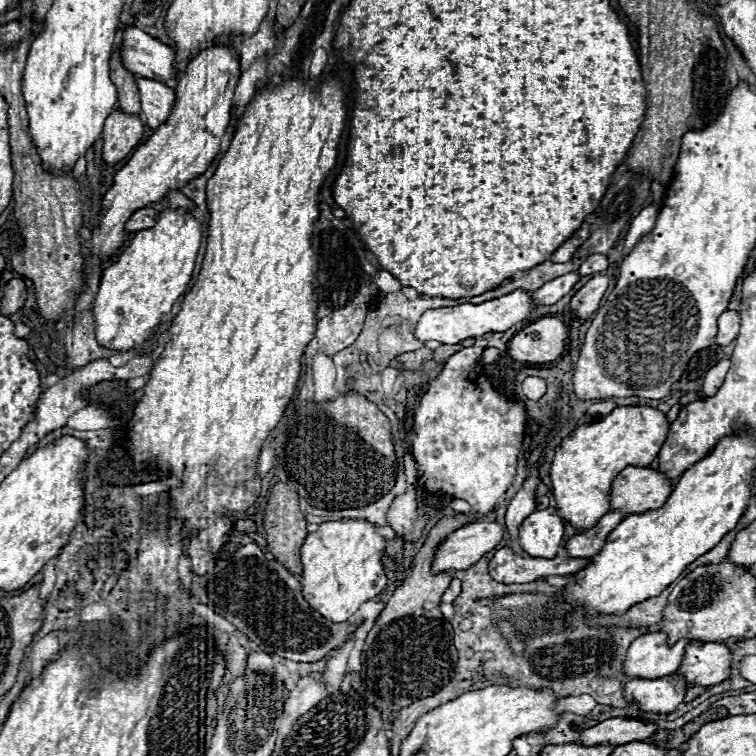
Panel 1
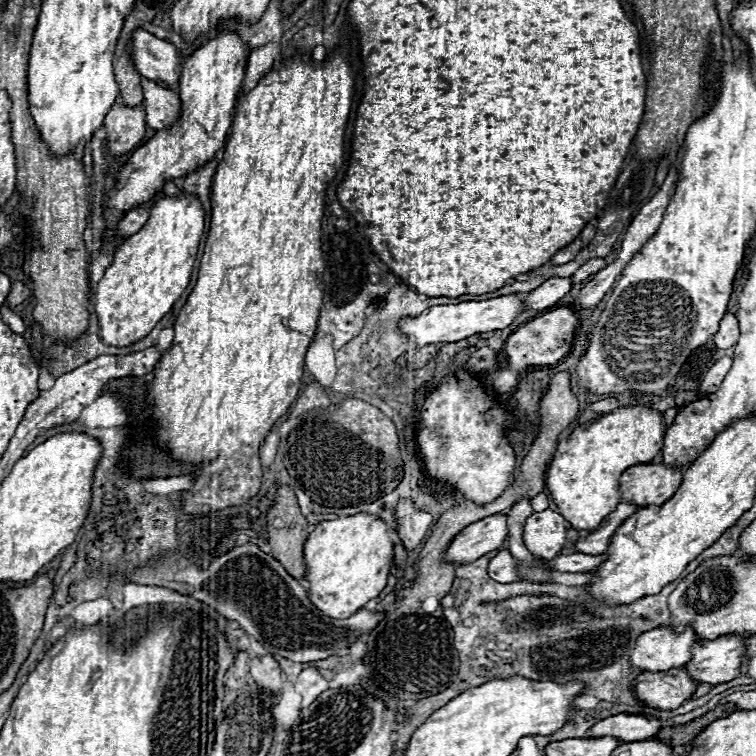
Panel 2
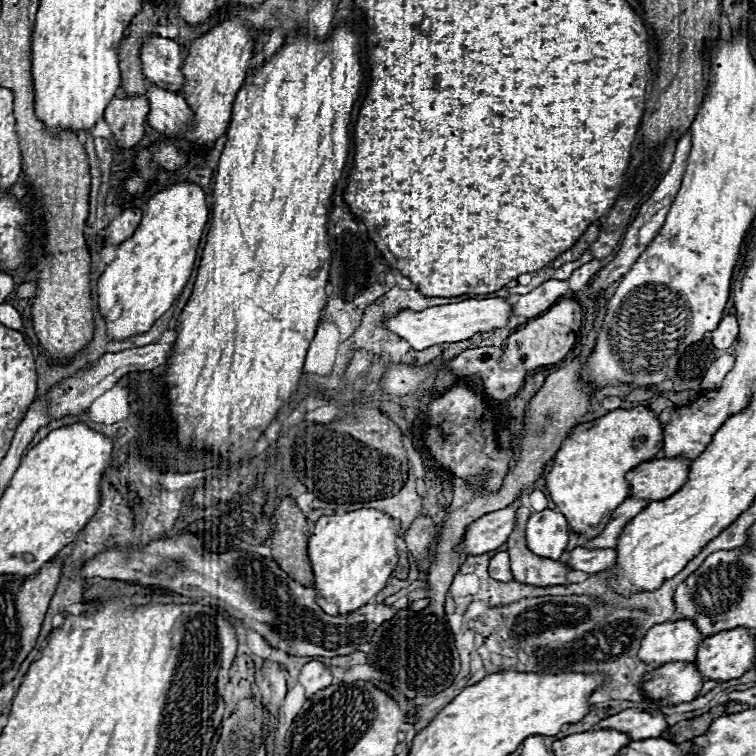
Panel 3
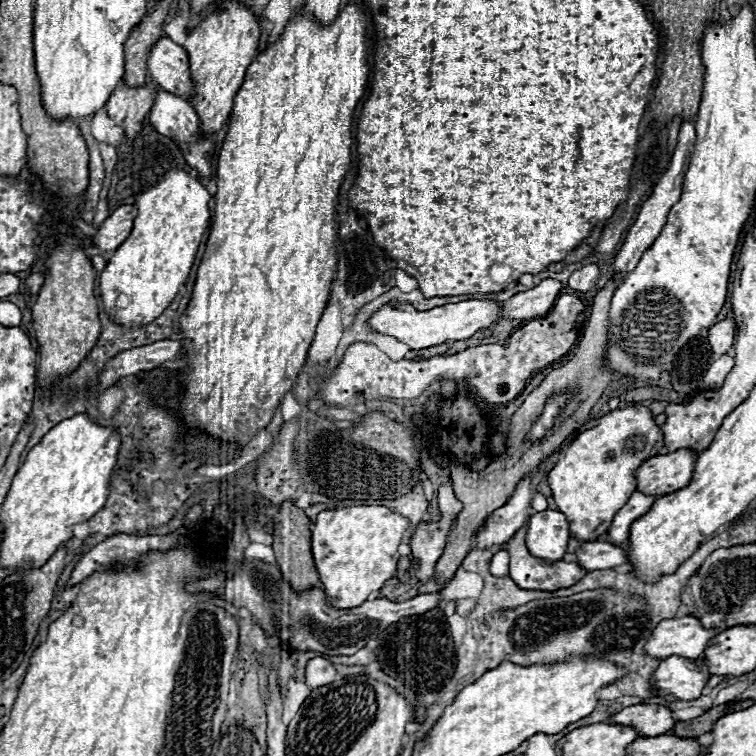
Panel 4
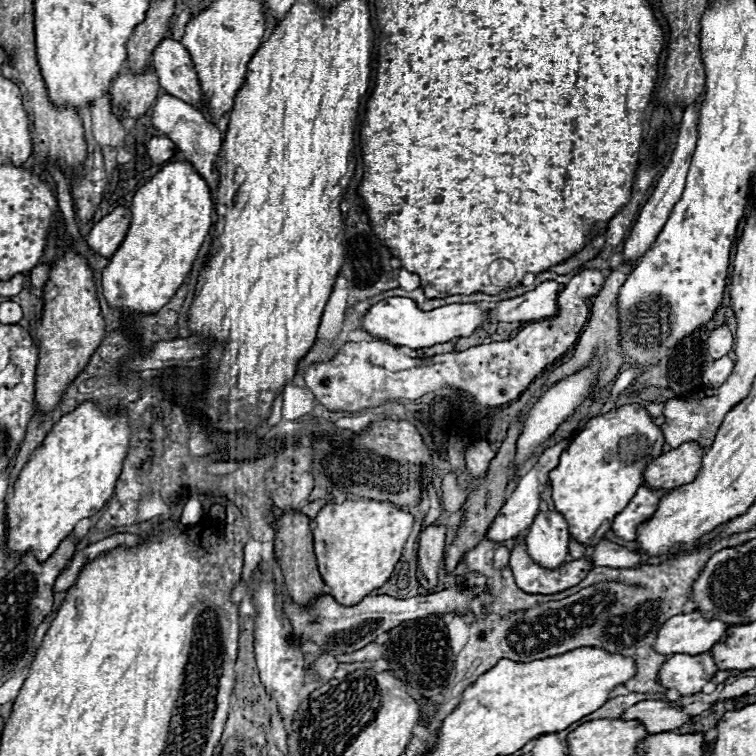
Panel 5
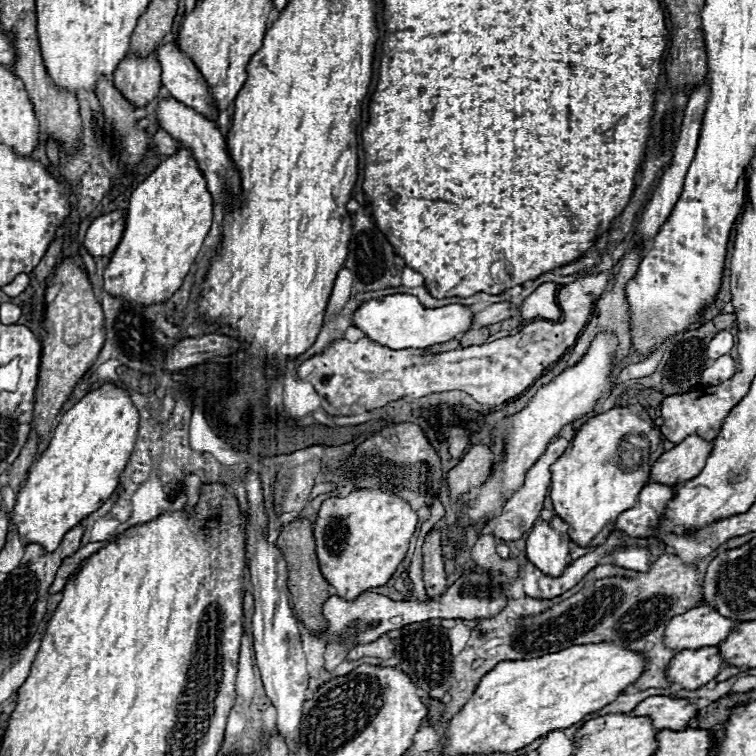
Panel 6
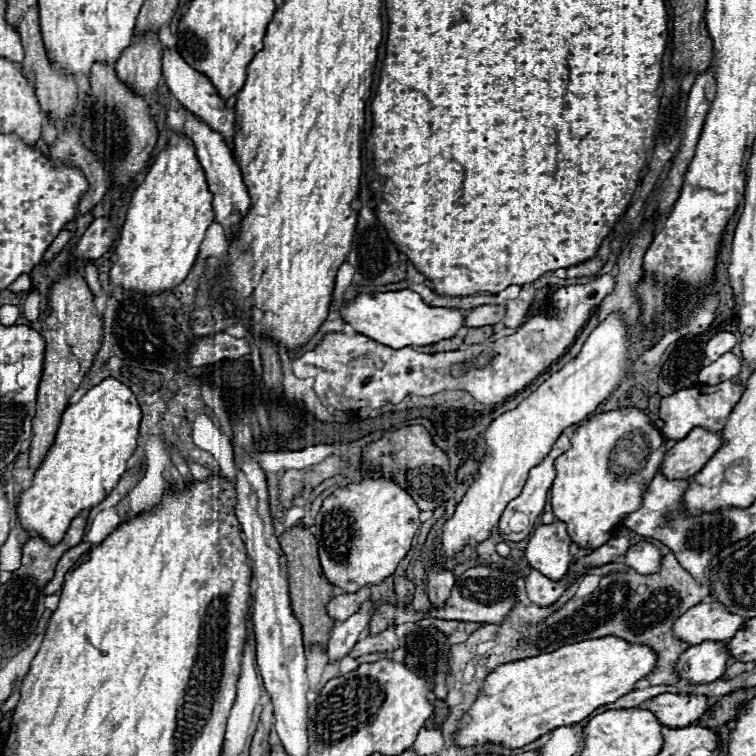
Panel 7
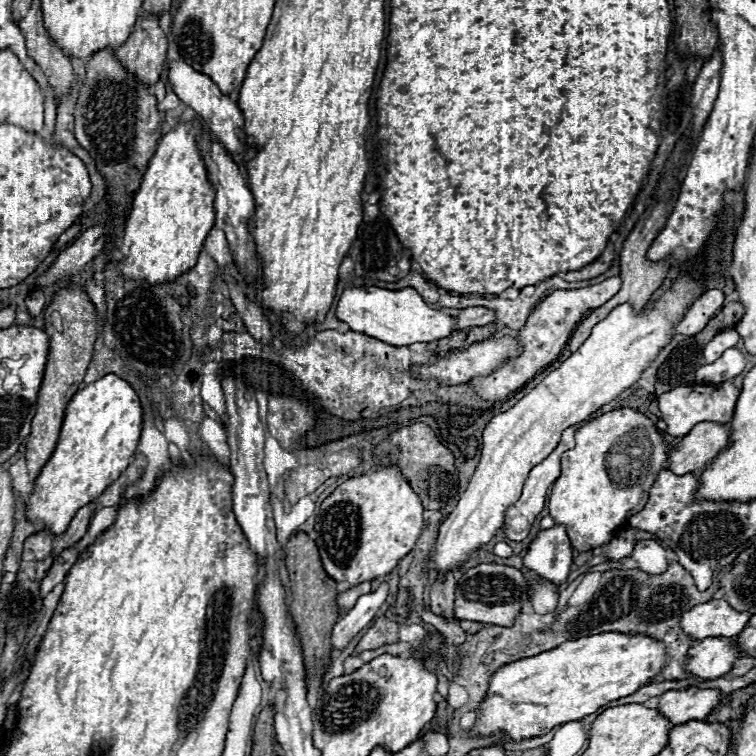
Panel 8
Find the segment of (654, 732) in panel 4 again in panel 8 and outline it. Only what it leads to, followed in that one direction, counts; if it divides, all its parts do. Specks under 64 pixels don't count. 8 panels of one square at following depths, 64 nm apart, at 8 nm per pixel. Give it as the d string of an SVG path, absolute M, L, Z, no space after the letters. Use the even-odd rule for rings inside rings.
M668 690L656 697L649 698L644 706L656 708L676 726L686 724L690 720L704 720L714 706L720 702L720 690Z

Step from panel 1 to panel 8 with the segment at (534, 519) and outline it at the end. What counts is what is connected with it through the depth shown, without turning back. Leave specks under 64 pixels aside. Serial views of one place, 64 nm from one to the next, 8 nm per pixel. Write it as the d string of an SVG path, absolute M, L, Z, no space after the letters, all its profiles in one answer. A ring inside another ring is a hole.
M556 524L536 534L524 556L524 566L556 586L566 582L572 566L572 544L564 524Z

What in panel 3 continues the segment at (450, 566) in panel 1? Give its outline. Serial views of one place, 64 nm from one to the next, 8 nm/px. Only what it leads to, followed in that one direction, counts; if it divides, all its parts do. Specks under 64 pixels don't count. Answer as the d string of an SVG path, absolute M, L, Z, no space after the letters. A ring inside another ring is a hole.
M516 500L508 508L490 512L490 514L478 518L476 522L472 522L468 526L462 542L456 546L456 550L464 556L478 556L478 554L500 548L508 540L508 536L514 528L516 510L520 504L522 504L522 500Z

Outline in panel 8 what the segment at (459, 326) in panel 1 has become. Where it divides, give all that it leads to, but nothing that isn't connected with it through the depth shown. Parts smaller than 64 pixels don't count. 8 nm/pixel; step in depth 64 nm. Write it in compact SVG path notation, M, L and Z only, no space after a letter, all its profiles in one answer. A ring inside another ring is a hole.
M372 286L370 292L362 288L346 288L338 308L336 316L350 326L354 332L362 332L366 336L372 336L380 342L386 342L390 346L408 346L416 342L436 342L442 338L448 338L452 332L456 332L456 318L430 308L422 296L414 288L402 288L402 290L386 290Z

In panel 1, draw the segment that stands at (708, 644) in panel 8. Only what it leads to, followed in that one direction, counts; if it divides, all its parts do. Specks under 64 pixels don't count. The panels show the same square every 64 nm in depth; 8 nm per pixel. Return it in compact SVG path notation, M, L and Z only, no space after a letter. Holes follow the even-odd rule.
M672 674L658 680L634 678L624 686L622 694L628 704L638 704L638 708L644 712L670 714L678 704L682 704L686 690L688 686L684 684L682 676Z

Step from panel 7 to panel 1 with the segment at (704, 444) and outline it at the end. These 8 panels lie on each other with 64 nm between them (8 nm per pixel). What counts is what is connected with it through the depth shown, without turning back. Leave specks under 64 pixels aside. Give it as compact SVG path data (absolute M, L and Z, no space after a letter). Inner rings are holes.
M624 468L610 490L610 512L644 514L660 508L674 488L674 480L650 468Z

